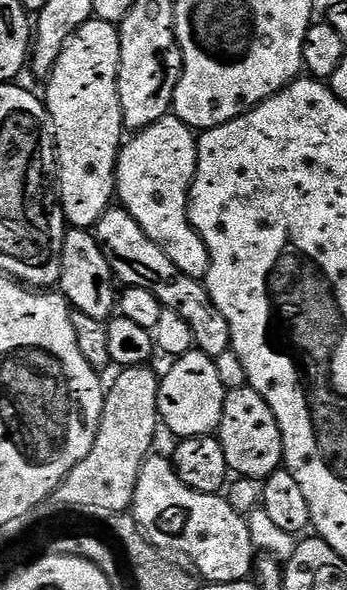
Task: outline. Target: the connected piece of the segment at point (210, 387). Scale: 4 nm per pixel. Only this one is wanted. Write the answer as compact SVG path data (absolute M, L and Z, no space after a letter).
M192 350L174 361L159 382L159 418L178 438L209 436L218 429L228 390L221 386L215 357Z

